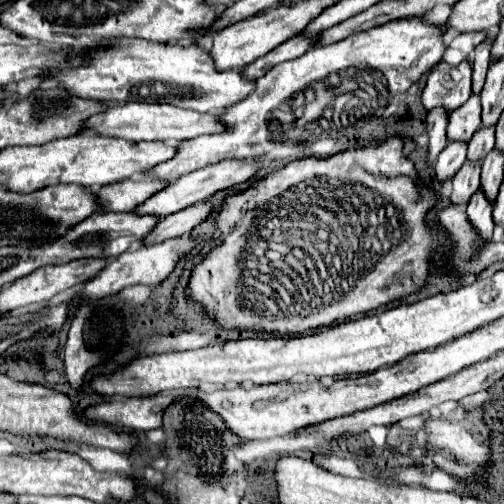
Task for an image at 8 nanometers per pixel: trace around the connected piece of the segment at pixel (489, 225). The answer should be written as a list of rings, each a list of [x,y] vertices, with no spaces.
[[[474,192],[472,200],[468,200],[468,220],[472,222],[472,226],[480,232],[480,236],[484,240],[490,240],[492,238],[492,228],[494,228],[494,220],[492,220],[492,208],[494,208],[494,202],[488,200],[484,196],[484,192]]]

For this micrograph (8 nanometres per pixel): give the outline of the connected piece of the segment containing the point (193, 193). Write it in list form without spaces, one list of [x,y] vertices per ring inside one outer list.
[[[224,160],[224,162],[218,162],[214,166],[206,166],[202,170],[196,170],[196,172],[190,172],[182,178],[178,178],[176,182],[170,182],[166,184],[166,188],[162,188],[160,192],[152,194],[152,198],[148,198],[144,204],[136,206],[132,212],[136,212],[138,216],[158,216],[158,218],[164,218],[168,214],[174,214],[186,206],[192,206],[196,202],[202,202],[206,200],[210,194],[214,194],[216,190],[224,190],[224,188],[230,188],[234,184],[240,184],[240,182],[246,182],[250,180],[254,174],[256,174],[256,166],[250,166],[248,162],[238,162],[238,160]]]

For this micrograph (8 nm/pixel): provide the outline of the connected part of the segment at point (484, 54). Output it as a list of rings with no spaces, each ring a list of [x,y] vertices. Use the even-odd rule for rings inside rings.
[[[492,34],[488,36],[488,40],[484,40],[484,44],[478,44],[476,50],[474,50],[474,58],[472,58],[472,68],[474,68],[474,74],[472,74],[472,90],[474,92],[480,92],[482,90],[482,84],[484,84],[484,78],[486,78],[486,70],[488,70],[488,64],[490,64],[490,50],[492,50]]]

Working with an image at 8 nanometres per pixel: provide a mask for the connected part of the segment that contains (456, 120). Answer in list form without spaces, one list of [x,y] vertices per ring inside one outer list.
[[[470,94],[470,100],[466,100],[456,112],[450,112],[450,124],[448,124],[448,140],[470,140],[470,136],[480,126],[480,96]]]

